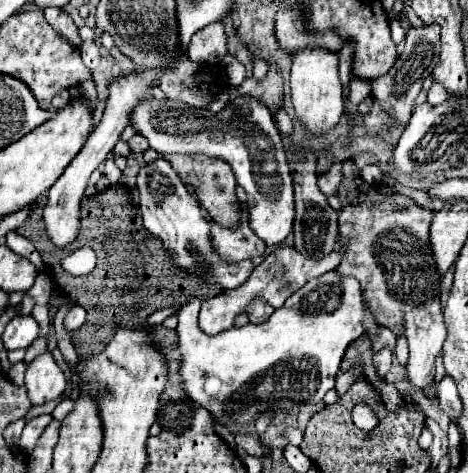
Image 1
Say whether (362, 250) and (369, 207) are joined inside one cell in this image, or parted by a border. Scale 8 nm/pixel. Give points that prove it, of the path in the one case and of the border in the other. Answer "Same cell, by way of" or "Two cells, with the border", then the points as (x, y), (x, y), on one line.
Same cell, by way of (366, 229)

